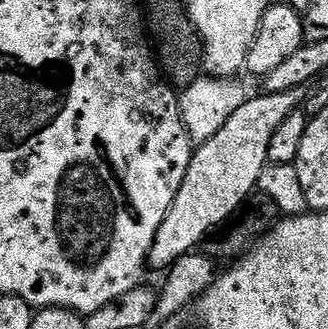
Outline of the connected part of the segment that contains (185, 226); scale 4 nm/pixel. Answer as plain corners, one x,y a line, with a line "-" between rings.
302,86
286,92
262,93
260,97
249,98
242,107
234,111
228,123
220,127
215,140
195,150
189,169
185,172
184,183
181,184
164,223
160,223
160,231
156,231
154,240
157,245
170,245
170,258
174,262
196,250
194,248
197,245
199,248
208,234
227,220
226,209
237,210
247,200
246,195
254,188
259,188
262,172
269,160
267,151
272,136
285,119
302,107
308,91
307,86

